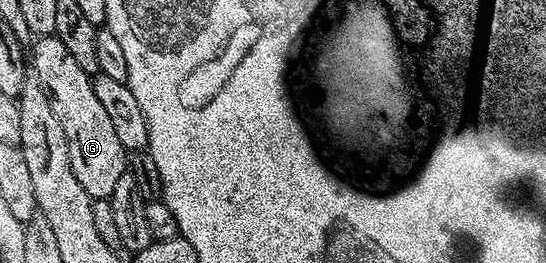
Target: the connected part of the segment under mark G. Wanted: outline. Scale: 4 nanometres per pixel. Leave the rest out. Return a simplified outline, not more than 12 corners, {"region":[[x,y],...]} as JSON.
{"region":[[54,36],[29,66],[53,104],[69,164],[91,199],[128,173],[92,75]]}

